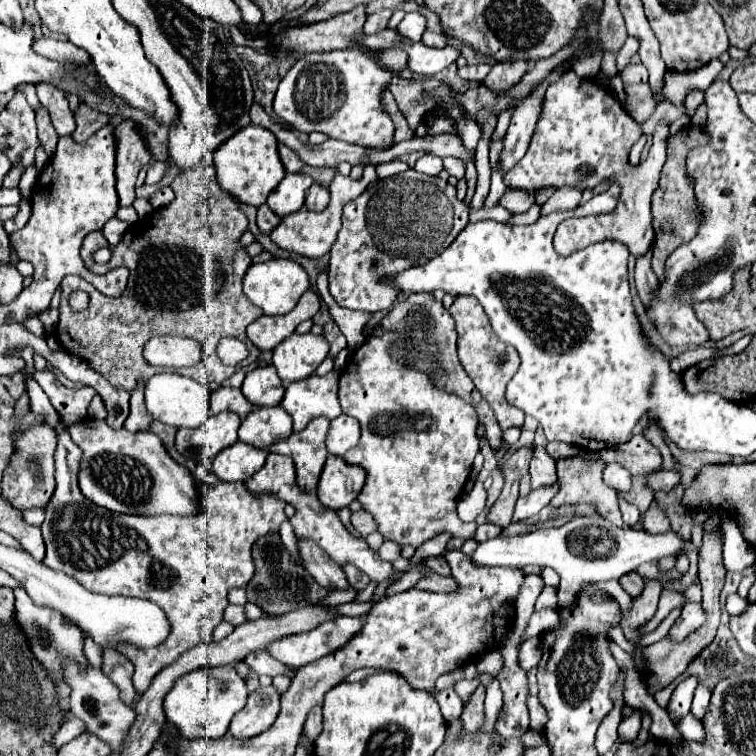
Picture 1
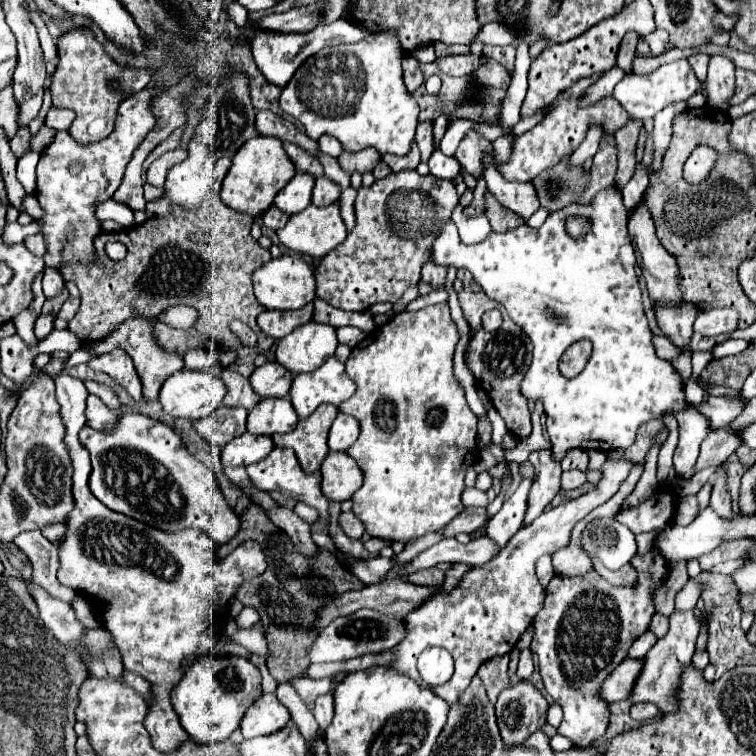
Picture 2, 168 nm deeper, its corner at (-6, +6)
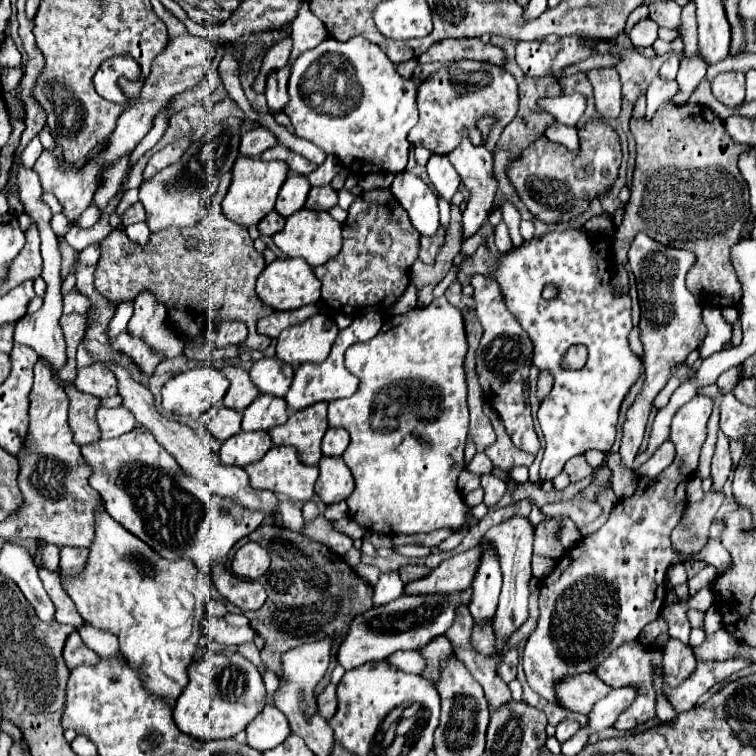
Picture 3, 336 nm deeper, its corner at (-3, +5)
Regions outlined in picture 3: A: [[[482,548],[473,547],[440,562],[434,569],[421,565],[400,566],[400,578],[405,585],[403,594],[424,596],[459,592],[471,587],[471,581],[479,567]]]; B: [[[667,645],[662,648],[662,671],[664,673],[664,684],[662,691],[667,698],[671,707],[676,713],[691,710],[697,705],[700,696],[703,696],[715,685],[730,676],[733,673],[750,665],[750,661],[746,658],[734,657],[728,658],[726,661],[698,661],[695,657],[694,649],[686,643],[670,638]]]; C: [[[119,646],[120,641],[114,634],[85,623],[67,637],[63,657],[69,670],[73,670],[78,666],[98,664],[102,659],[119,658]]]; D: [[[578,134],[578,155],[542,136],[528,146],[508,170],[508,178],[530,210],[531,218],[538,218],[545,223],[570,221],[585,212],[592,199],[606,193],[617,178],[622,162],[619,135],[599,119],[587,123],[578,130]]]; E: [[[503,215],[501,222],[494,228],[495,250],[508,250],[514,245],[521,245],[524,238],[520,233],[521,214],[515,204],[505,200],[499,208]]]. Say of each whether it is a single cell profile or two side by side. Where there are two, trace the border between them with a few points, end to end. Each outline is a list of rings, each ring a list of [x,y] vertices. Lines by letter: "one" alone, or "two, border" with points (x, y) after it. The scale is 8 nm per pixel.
A: two, border (432, 569), (428, 574), (414, 579), (406, 585)
B: two, border (698, 661), (695, 664), (694, 670), (679, 685), (670, 687), (664, 683)
C: two, border (78, 629), (78, 634), (82, 641), (101, 659)
D: one
E: two, border (502, 220), (508, 232), (514, 244)

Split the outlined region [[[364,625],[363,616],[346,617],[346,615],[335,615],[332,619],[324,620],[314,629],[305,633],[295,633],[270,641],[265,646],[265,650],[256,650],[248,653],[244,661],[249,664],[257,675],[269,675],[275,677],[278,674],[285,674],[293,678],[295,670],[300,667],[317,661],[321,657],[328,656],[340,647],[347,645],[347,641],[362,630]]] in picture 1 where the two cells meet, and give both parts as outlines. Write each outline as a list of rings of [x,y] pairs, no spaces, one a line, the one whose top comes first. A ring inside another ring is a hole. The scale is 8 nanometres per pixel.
[[[335,615],[332,619],[324,620],[314,629],[305,633],[295,633],[270,641],[265,646],[265,650],[269,655],[280,661],[280,664],[286,667],[297,670],[300,667],[317,661],[321,657],[328,656],[335,652],[340,647],[347,645],[347,641],[354,637],[356,633],[362,630],[364,625],[363,616],[346,617],[346,615]]]
[[[256,650],[248,653],[248,656],[243,659],[251,669],[253,669],[257,675],[269,675],[275,677],[278,674],[285,674],[289,678],[293,678],[295,670],[286,667],[284,664],[280,664],[280,661],[274,659],[266,650]]]

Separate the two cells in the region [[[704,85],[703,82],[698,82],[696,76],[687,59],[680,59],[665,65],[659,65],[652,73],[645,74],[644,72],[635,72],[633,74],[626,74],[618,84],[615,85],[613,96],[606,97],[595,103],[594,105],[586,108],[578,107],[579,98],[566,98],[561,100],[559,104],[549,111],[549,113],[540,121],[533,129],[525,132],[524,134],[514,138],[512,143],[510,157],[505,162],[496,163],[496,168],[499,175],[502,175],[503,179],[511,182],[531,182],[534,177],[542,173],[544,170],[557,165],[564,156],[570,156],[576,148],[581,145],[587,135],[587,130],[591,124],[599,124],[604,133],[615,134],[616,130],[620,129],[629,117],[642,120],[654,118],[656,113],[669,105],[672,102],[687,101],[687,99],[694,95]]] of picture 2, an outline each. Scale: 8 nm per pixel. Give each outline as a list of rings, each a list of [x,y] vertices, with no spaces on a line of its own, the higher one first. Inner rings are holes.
[[[680,59],[665,65],[659,65],[652,73],[645,74],[644,72],[635,72],[626,74],[618,84],[615,85],[613,96],[627,111],[629,117],[642,120],[654,118],[656,113],[669,105],[672,102],[687,101],[704,85],[703,82],[698,82],[696,76],[687,59]]]
[[[614,96],[606,97],[586,108],[578,107],[578,101],[579,98],[566,98],[561,100],[533,129],[515,137],[512,143],[510,157],[508,157],[505,162],[496,163],[499,175],[502,175],[503,179],[511,182],[531,182],[534,177],[544,170],[557,165],[564,156],[570,156],[576,151],[576,148],[581,145],[580,143],[583,142],[582,140],[584,140],[585,135],[587,135],[587,130],[591,124],[599,124],[603,128],[604,133],[615,134],[616,130],[620,129],[629,119],[627,111],[624,110],[624,107],[620,105]]]

